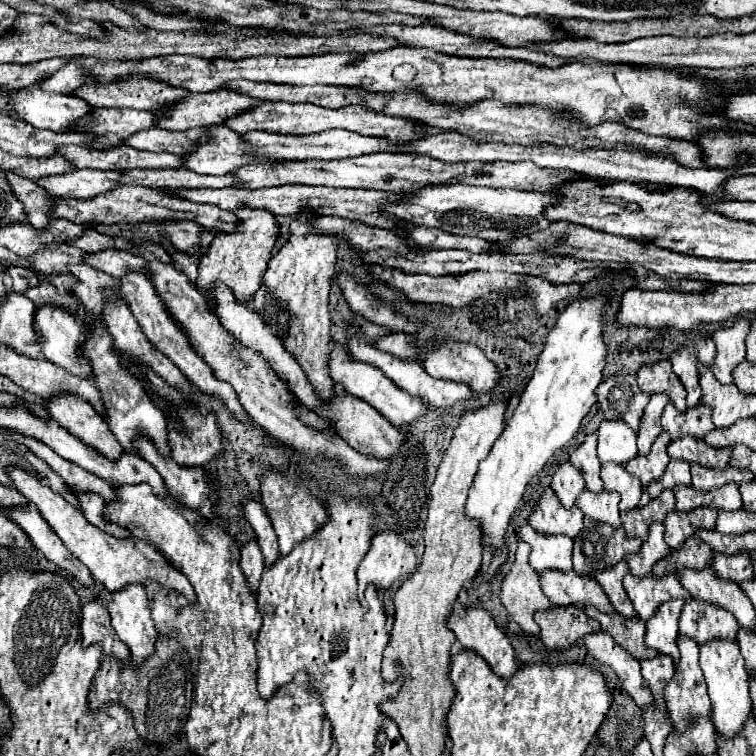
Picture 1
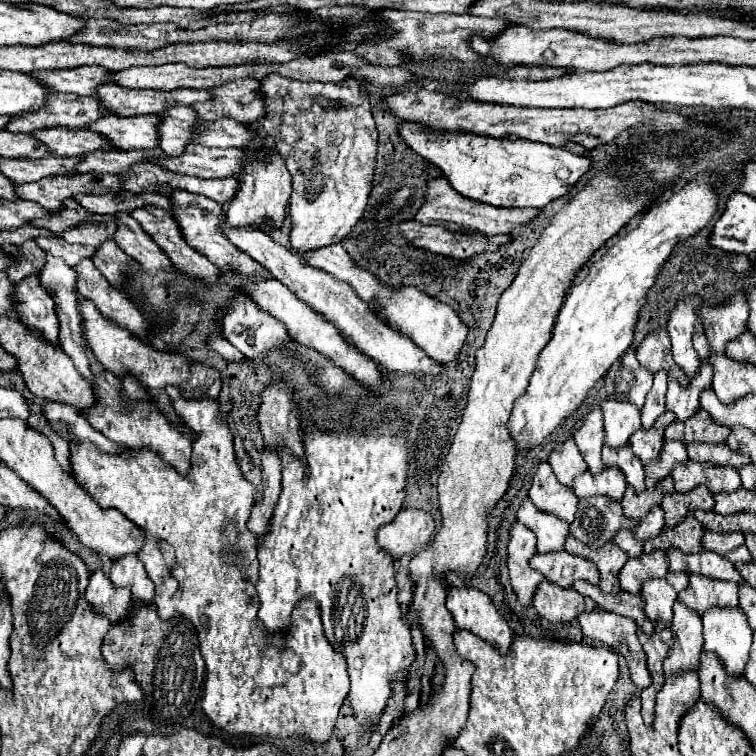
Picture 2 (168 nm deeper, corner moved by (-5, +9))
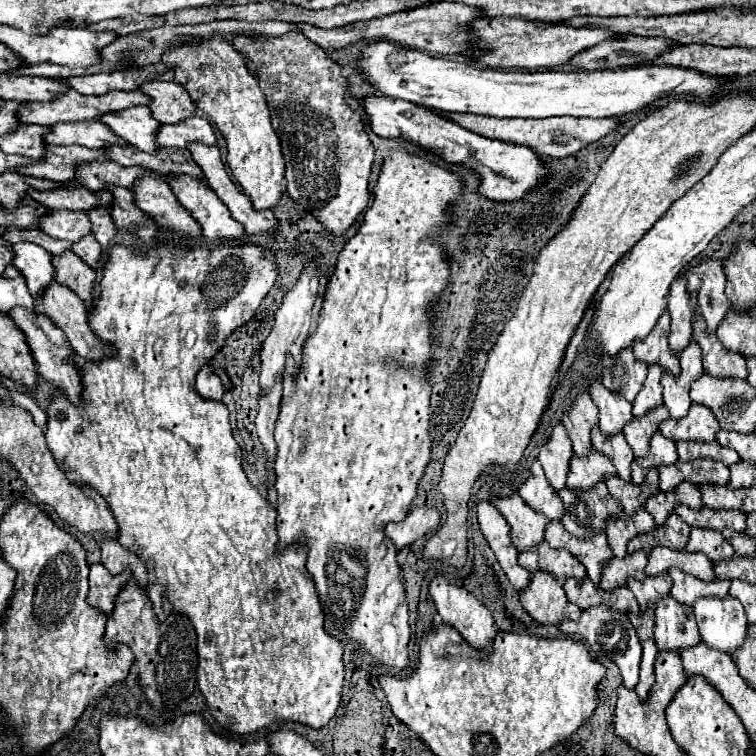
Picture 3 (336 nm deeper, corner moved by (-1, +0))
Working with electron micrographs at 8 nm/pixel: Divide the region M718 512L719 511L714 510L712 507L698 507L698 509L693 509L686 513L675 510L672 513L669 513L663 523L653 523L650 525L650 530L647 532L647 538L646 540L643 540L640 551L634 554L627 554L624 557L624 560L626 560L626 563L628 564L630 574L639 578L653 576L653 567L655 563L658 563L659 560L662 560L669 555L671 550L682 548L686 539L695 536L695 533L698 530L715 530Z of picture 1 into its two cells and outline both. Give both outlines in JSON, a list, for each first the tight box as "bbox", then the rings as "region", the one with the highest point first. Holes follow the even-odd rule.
[{"bbox":[663,507,718,550],"region":[[[698,507],[686,513],[676,510],[669,513],[663,522],[664,541],[671,550],[682,548],[686,539],[695,536],[698,530],[715,530],[718,512],[712,507]]]},{"bbox":[624,523,671,577],"region":[[[653,523],[647,532],[646,540],[643,540],[638,553],[627,554],[624,557],[628,564],[630,574],[635,577],[653,576],[653,567],[659,560],[669,555],[671,547],[664,541],[663,523]]]}]

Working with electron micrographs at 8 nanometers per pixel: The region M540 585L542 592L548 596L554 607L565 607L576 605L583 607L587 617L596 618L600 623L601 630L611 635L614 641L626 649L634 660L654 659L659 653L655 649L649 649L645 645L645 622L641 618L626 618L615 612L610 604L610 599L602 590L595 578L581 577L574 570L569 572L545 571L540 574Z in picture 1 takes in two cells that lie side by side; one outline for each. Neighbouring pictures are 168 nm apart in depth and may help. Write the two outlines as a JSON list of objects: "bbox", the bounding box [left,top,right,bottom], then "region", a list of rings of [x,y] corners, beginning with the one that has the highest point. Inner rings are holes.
[{"bbox":[540,570,618,615],"region":[[[574,570],[545,571],[540,574],[540,585],[542,592],[548,596],[554,607],[576,605],[584,608],[589,604],[601,613],[618,615],[595,578],[581,577]]]},{"bbox":[584,605,659,660],"region":[[[593,605],[584,608],[587,617],[596,618],[601,630],[611,635],[614,641],[626,649],[634,660],[654,659],[659,653],[645,645],[645,622],[641,618],[626,618],[618,614],[615,616],[601,613]]]}]

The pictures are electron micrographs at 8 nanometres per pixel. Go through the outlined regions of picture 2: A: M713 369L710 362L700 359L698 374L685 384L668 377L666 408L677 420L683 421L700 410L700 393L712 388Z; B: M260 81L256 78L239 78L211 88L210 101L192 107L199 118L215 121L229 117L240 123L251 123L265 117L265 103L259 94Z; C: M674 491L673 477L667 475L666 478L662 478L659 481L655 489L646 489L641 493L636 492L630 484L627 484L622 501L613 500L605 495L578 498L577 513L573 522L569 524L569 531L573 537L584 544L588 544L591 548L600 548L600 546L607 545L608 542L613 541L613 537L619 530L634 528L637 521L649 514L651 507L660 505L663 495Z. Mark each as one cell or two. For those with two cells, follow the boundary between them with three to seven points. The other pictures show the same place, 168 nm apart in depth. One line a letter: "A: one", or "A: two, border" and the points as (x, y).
A: one
B: one
C: two, border (620, 501), (622, 512), (636, 522)

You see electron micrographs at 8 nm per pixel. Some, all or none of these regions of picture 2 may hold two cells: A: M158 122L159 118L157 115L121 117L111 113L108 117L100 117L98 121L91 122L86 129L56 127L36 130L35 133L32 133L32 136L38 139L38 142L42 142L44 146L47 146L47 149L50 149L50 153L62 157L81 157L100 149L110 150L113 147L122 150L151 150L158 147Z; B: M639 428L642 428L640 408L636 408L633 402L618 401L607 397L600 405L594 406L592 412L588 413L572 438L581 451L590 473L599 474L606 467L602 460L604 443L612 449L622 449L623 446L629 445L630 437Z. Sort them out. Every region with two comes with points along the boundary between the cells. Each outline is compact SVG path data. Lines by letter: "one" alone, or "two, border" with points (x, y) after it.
A: two, border (86, 128), (101, 134), (114, 146)
B: two, border (600, 405), (603, 416), (604, 442)

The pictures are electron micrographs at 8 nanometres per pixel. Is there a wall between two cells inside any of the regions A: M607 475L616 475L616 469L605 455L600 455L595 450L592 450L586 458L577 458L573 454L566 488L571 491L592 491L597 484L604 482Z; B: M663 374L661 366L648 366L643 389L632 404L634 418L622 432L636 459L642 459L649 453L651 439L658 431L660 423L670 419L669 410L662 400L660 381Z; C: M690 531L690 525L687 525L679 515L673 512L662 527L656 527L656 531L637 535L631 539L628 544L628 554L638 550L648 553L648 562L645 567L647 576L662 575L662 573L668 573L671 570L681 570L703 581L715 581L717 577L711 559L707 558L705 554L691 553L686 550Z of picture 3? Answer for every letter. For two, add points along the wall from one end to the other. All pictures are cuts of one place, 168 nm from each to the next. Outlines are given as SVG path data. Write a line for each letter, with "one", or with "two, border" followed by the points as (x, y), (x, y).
A: one
B: two, border (663, 405), (656, 406), (641, 417), (634, 418)
C: two, border (685, 550), (674, 550), (667, 546), (656, 545), (648, 553)

